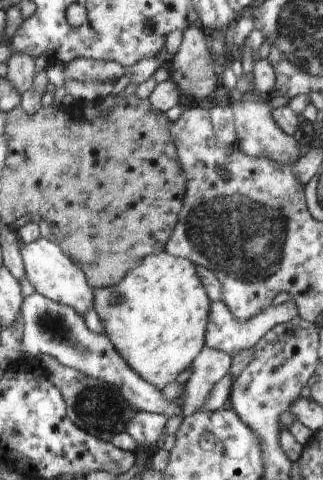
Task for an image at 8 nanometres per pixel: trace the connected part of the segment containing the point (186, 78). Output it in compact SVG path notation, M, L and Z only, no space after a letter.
M201 27L183 32L183 41L174 57L167 59L169 75L181 94L192 100L206 100L218 82L218 64L207 45L208 33Z

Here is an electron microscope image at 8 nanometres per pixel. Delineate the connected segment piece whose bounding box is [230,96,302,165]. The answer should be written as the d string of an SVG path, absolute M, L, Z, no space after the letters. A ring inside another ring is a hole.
M231 96L230 107L232 107L234 115L239 149L245 153L246 156L252 158L266 157L276 163L283 163L284 165L292 165L302 156L301 150L299 149L300 144L296 139L294 139L293 136L288 136L284 131L281 131L273 121L273 108L270 106L270 102L241 100L241 98L237 96Z

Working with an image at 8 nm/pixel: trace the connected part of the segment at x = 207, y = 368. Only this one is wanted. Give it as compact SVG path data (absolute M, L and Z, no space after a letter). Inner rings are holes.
M206 346L198 353L189 366L190 378L183 385L183 396L179 399L183 418L198 411L214 384L229 374L231 357L227 352Z

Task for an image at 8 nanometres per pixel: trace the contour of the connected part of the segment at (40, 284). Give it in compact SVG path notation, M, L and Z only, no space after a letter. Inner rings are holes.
M38 237L29 243L20 242L19 249L26 277L36 292L73 308L80 316L83 316L85 310L93 308L93 288L88 284L87 276L64 254L58 244L47 240L46 237Z

